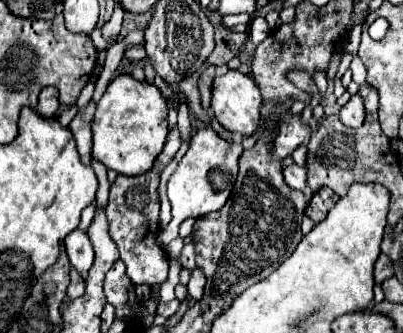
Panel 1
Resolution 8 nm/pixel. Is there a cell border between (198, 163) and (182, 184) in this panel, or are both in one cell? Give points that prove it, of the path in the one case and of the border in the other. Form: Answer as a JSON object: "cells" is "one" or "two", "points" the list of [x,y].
{"cells":"one","points":[[194,173]]}

